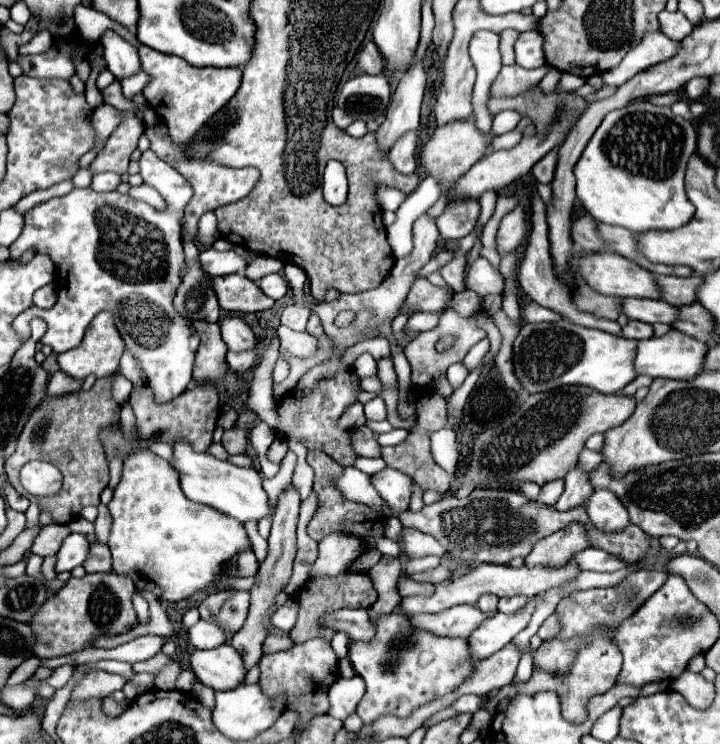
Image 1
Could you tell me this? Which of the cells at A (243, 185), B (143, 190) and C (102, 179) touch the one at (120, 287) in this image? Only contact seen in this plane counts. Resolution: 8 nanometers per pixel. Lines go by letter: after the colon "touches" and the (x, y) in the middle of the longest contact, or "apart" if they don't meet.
A: touches (190, 186)
B: touches (137, 199)
C: touches (100, 191)

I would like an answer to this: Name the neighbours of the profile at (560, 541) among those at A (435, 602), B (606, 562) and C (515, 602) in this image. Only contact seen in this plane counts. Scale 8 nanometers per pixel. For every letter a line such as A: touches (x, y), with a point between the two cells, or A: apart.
A: touches (548, 565)
B: touches (582, 550)
C: apart

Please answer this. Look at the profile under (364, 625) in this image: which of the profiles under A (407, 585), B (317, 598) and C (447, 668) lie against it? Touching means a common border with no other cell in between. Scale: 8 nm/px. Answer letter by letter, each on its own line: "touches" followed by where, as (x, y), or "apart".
A: apart
B: touches (335, 610)
C: touches (371, 638)

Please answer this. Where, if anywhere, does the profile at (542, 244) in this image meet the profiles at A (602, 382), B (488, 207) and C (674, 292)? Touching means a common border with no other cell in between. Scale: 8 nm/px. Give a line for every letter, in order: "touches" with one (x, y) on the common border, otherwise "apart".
A: touches (591, 327)
B: apart
C: apart

